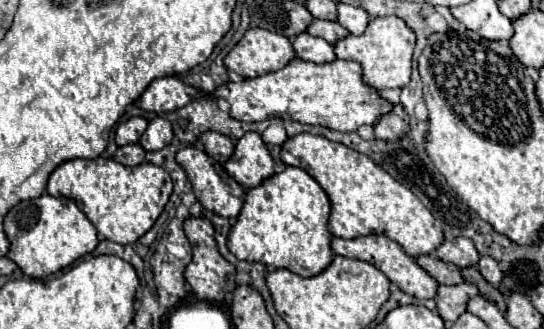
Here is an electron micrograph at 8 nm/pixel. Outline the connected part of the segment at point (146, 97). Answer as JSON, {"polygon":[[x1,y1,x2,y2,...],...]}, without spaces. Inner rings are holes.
{"polygon":[[168,76,154,80,140,96,138,106,142,110,160,114,160,112,172,112,174,108,182,108,194,98,204,98,204,94,200,94,196,88,184,84,178,78]]}

